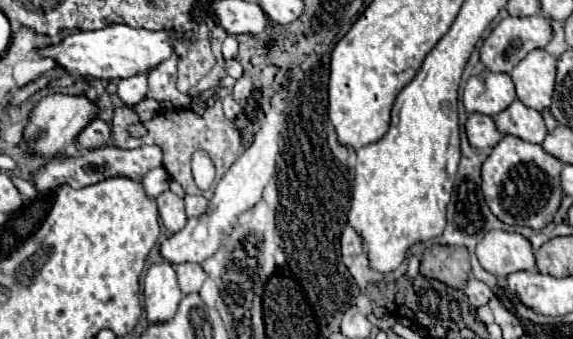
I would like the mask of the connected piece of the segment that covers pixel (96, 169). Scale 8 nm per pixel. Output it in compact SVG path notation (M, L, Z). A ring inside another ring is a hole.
M105 146L105 148L97 148L97 150L85 150L77 156L47 162L43 170L35 172L33 182L39 192L47 192L47 190L53 190L63 184L73 186L73 188L85 188L85 186L91 186L105 178L115 178L115 176L125 176L135 182L141 182L149 170L161 166L161 156L163 156L163 152L159 146L139 146L135 150L121 150L115 146Z

